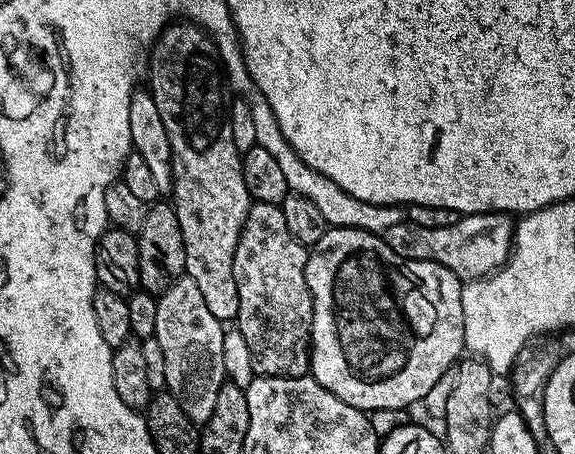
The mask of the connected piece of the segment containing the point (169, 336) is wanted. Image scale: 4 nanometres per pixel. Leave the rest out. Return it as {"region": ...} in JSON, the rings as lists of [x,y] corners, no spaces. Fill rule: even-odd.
{"region":[[[189,278],[178,279],[168,291],[158,296],[157,329],[154,337],[161,345],[165,357],[166,390],[177,397],[177,405],[197,425],[209,421],[217,402],[217,393],[221,393],[227,379],[225,361],[221,361],[221,341],[224,324],[205,305],[197,281]]]}

